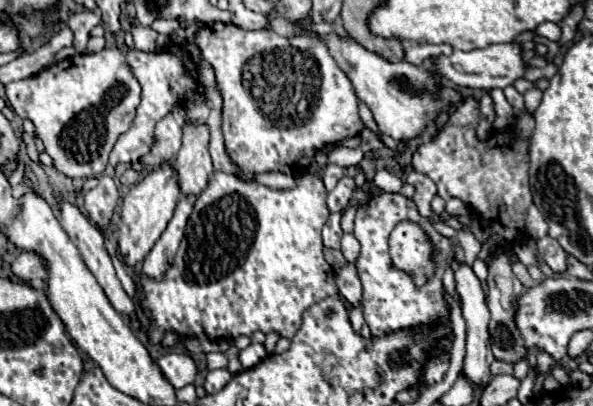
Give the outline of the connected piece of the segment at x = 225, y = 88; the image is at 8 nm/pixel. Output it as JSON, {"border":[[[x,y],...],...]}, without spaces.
{"border":[[[214,23],[200,29],[198,45],[216,71],[218,89],[224,99],[222,133],[226,151],[242,169],[244,179],[252,179],[254,173],[262,171],[282,171],[300,177],[308,171],[308,163],[324,145],[356,137],[364,129],[352,81],[336,65],[326,43],[320,41],[318,35],[310,33],[286,39],[272,29],[244,31],[232,23]]]}

